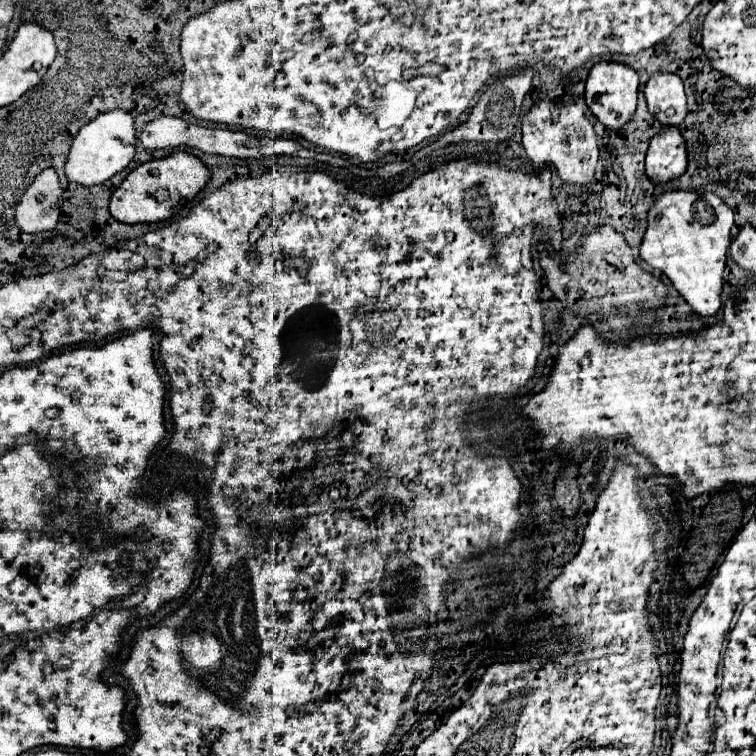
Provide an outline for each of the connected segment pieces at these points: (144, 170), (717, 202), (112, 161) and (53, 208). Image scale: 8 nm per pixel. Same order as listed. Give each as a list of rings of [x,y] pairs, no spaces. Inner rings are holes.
[[[174,151],[172,155],[164,159],[142,163],[134,171],[130,171],[128,177],[122,181],[122,185],[112,193],[110,213],[114,219],[124,221],[124,223],[166,221],[182,205],[192,201],[198,195],[198,191],[204,189],[208,179],[210,179],[210,171],[196,155],[186,153],[186,151]],[[158,191],[168,191],[168,197],[158,199]]]
[[[666,191],[648,209],[648,229],[640,245],[640,259],[660,269],[698,315],[714,315],[722,305],[722,273],[732,225],[734,213],[718,195],[710,191]]]
[[[116,109],[102,113],[78,131],[66,161],[66,177],[68,181],[80,185],[104,183],[112,175],[126,169],[134,153],[136,153],[136,131],[134,131],[134,117],[130,115],[130,111]]]
[[[44,169],[22,195],[16,209],[16,225],[24,233],[50,231],[58,223],[60,203],[62,187],[58,181],[58,173],[54,169]]]

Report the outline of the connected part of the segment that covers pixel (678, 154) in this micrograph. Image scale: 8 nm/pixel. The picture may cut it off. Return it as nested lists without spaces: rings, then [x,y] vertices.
[[[664,127],[652,137],[646,153],[646,175],[652,181],[664,183],[680,177],[686,171],[686,163],[686,139],[678,127]]]

